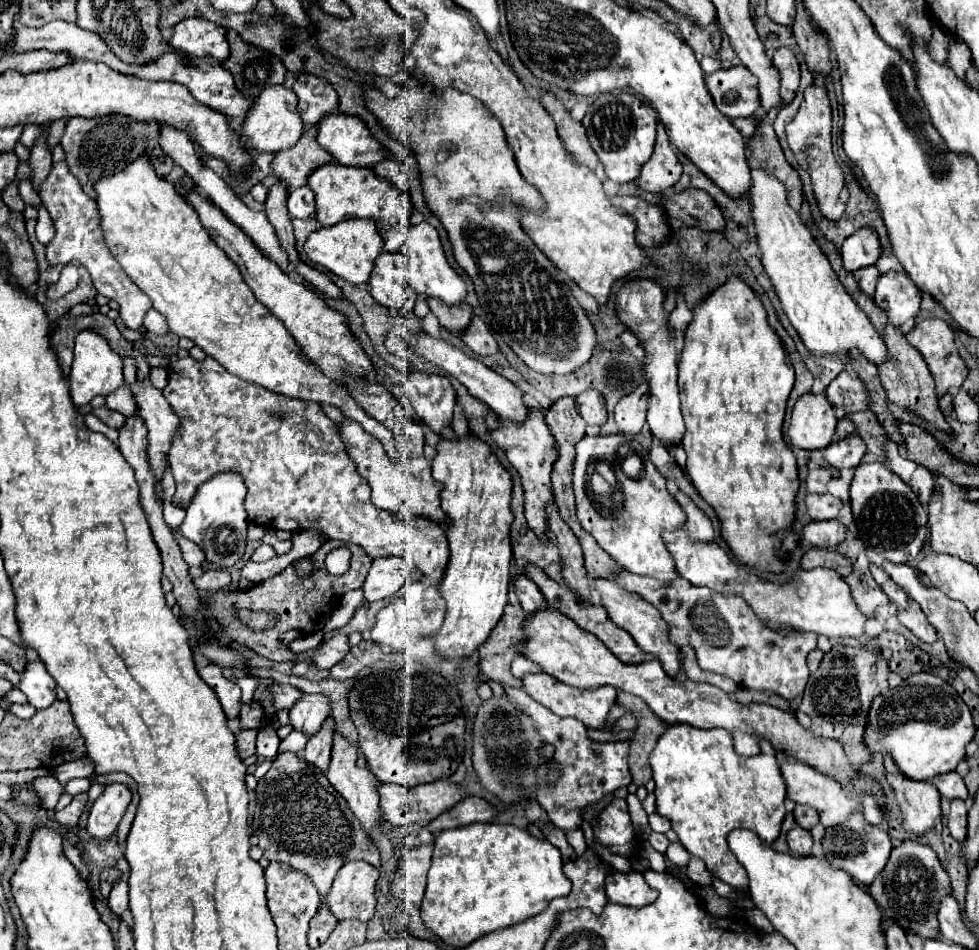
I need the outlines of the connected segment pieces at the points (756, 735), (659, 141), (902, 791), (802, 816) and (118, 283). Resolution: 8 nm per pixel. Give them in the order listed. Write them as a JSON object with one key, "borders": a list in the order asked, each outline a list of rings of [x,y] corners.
{"borders":[[[[546,609],[536,611],[536,615],[530,615],[526,621],[526,645],[522,647],[524,657],[538,663],[544,673],[554,675],[556,679],[580,687],[580,689],[598,689],[602,685],[612,685],[620,691],[626,691],[630,695],[640,697],[648,709],[662,719],[668,725],[676,723],[688,723],[698,729],[714,729],[722,727],[732,733],[734,739],[734,751],[744,757],[760,755],[760,741],[766,739],[776,747],[774,751],[798,759],[810,767],[814,767],[818,773],[834,779],[842,785],[842,789],[848,793],[850,799],[858,801],[862,805],[864,795],[872,795],[876,805],[880,809],[886,807],[886,795],[880,783],[858,771],[846,757],[844,747],[838,739],[820,739],[810,729],[804,729],[800,723],[796,723],[796,715],[790,711],[782,711],[778,707],[762,705],[762,703],[750,703],[742,705],[736,701],[734,695],[724,693],[722,689],[710,685],[710,683],[694,683],[690,679],[672,679],[660,665],[658,659],[642,661],[638,665],[622,663],[598,637],[592,633],[582,631],[572,619],[566,615]]],[[[656,125],[656,147],[650,161],[642,167],[640,177],[636,179],[638,187],[648,193],[664,193],[666,189],[674,187],[674,183],[680,179],[682,167],[680,161],[668,141],[668,135],[664,131],[664,125]]],[[[886,753],[884,767],[888,771],[888,781],[896,791],[904,815],[904,827],[916,835],[926,833],[934,827],[934,819],[940,815],[940,793],[930,781],[914,781],[902,775],[894,759]]],[[[796,805],[794,809],[794,819],[802,829],[812,829],[820,819],[816,815],[816,811],[812,811],[812,807],[804,807],[804,805]]],[[[66,161],[52,163],[52,169],[50,169],[48,177],[40,183],[38,197],[46,205],[50,217],[54,221],[54,227],[56,227],[54,239],[46,245],[46,259],[48,259],[48,263],[52,267],[54,265],[68,265],[68,263],[74,263],[74,261],[78,261],[80,265],[84,265],[88,269],[88,273],[92,275],[96,291],[100,295],[104,295],[104,297],[114,299],[120,305],[122,321],[128,327],[132,327],[132,329],[138,331],[138,327],[142,325],[142,319],[144,319],[146,311],[152,307],[152,301],[122,271],[120,263],[108,251],[108,245],[104,241],[104,233],[102,233],[102,227],[100,227],[98,203],[82,191],[78,179],[68,171]]]]}

